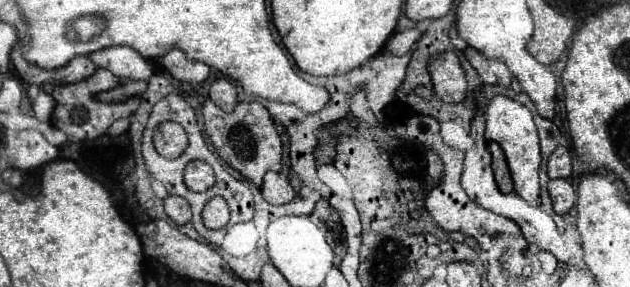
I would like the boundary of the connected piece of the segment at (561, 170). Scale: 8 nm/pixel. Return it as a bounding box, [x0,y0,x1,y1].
[547,147,573,179]

